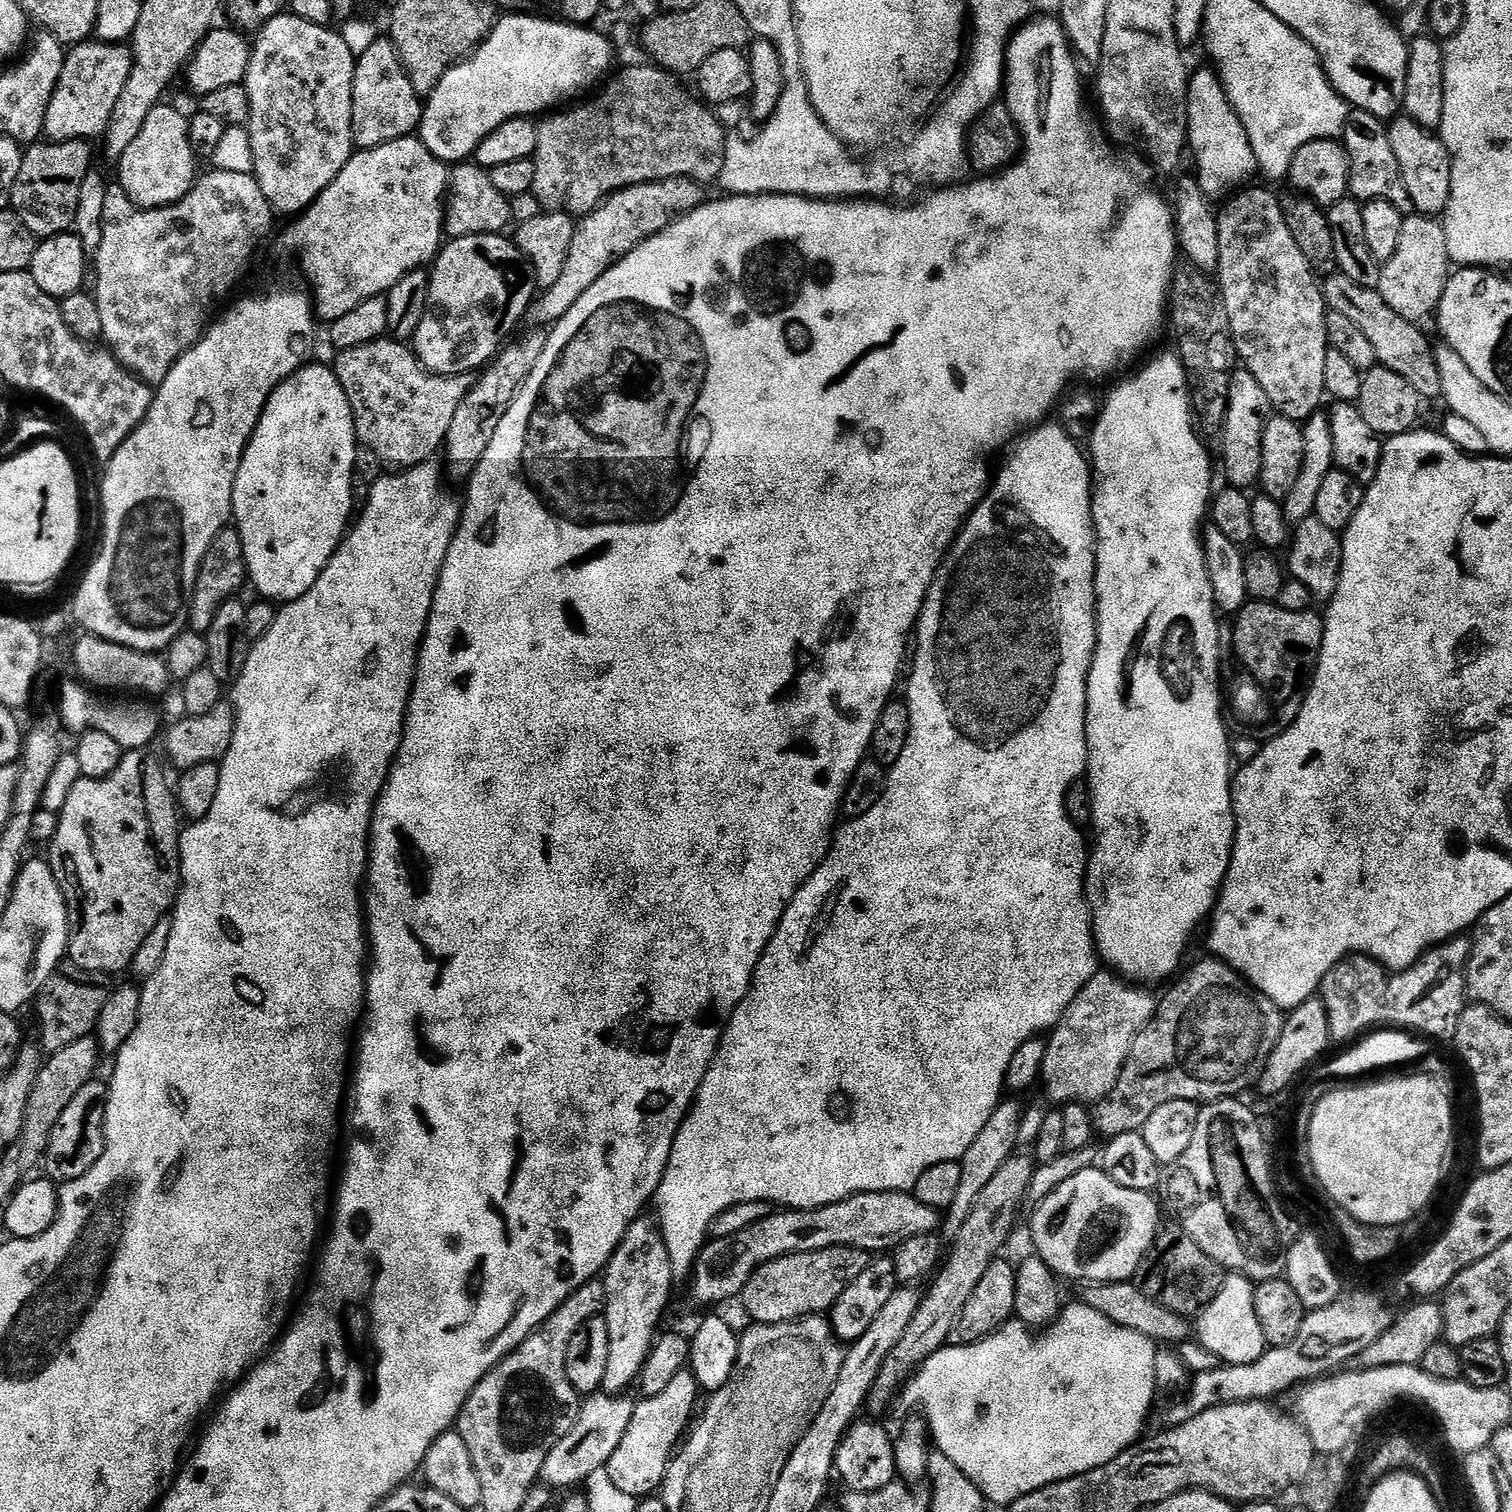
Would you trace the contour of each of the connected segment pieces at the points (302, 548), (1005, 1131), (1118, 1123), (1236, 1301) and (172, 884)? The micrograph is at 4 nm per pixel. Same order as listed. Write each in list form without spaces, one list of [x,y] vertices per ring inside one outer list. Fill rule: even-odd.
[[[312,362],[303,368],[299,368],[295,374],[283,380],[272,391],[272,396],[266,402],[258,426],[254,430],[250,442],[244,447],[244,457],[238,466],[238,474],[234,482],[232,520],[234,521],[236,533],[240,536],[247,579],[250,581],[250,584],[256,587],[256,592],[260,595],[257,597],[261,601],[271,602],[276,606],[291,604],[293,600],[302,598],[302,594],[306,594],[306,590],[310,590],[310,586],[314,586],[314,582],[318,582],[322,570],[326,570],[326,566],[332,561],[332,556],[336,552],[336,549],[344,541],[344,537],[350,528],[350,521],[353,519],[352,480],[354,481],[356,470],[354,466],[354,454],[358,447],[358,441],[356,439],[354,418],[352,417],[352,407],[346,398],[346,390],[342,390],[342,386],[338,382],[335,371],[331,367],[323,368],[322,365],[316,363]]]
[[[1001,1099],[994,1114],[990,1114],[990,1122],[982,1126],[982,1134],[978,1134],[978,1138],[970,1142],[970,1150],[966,1150],[966,1154],[959,1160],[962,1166],[962,1178],[958,1185],[958,1195],[947,1208],[942,1220],[942,1232],[945,1237],[948,1235],[948,1238],[954,1238],[958,1230],[962,1230],[966,1218],[970,1218],[970,1210],[974,1210],[974,1202],[978,1202],[978,1194],[982,1194],[982,1189],[993,1180],[994,1174],[1002,1167],[1002,1162],[1006,1162],[1006,1158],[1010,1158],[1017,1151],[1018,1130],[1022,1127],[1026,1108],[1016,1100],[1019,1099]]]
[[[1215,958],[1200,960],[1163,997],[1159,997],[1152,1020],[1134,1038],[1134,1046],[1124,1063],[1122,1074],[1105,1100],[1091,1109],[1092,1122],[1104,1138],[1140,1132],[1151,1121],[1158,1106],[1195,1098],[1200,1102],[1239,1097],[1255,1085],[1264,1073],[1274,1046],[1282,1038],[1285,1013],[1266,994],[1262,994],[1229,965]]]
[[[1225,1275],[1218,1294],[1214,1294],[1212,1301],[1194,1317],[1194,1340],[1210,1354],[1216,1354],[1224,1366],[1246,1366],[1250,1362],[1258,1362],[1258,1358],[1262,1358],[1262,1354],[1269,1349],[1266,1334],[1262,1334],[1262,1326],[1258,1323],[1258,1312],[1254,1310],[1255,1293],[1256,1284],[1245,1276]]]
[[[128,750],[118,762],[118,770],[101,780],[86,780],[80,778],[69,792],[65,805],[59,810],[58,830],[50,841],[46,859],[52,867],[54,878],[64,895],[64,901],[68,907],[68,950],[67,959],[77,964],[79,971],[84,974],[104,974],[100,972],[120,972],[129,967],[138,954],[138,946],[146,942],[150,932],[157,926],[160,919],[167,917],[173,911],[176,897],[180,895],[180,833],[182,831],[181,813],[178,811],[173,785],[168,784],[160,764],[144,750]]]

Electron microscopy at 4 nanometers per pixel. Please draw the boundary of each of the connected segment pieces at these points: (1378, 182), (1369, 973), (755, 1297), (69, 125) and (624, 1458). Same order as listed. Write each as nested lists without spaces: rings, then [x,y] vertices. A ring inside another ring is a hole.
[[[1359,110],[1349,111],[1342,133],[1344,151],[1348,153],[1348,191],[1361,202],[1385,200],[1394,205],[1404,216],[1413,215],[1410,194],[1406,194],[1406,182],[1398,170],[1398,158],[1390,150],[1390,138],[1385,121],[1374,114]]]
[[[1453,938],[1429,948],[1417,964],[1401,972],[1389,971],[1384,965],[1371,960],[1368,956],[1348,956],[1345,960],[1339,960],[1330,970],[1330,974],[1326,974],[1319,991],[1326,1006],[1326,1014],[1330,1018],[1330,1034],[1333,1041],[1352,1039],[1355,1041],[1369,1030],[1376,1030],[1381,1026],[1387,1026],[1392,1030],[1411,1030],[1425,1037],[1437,1036],[1440,1040],[1446,1039],[1447,1036],[1448,1039],[1455,1037],[1458,1018],[1466,1007],[1468,955],[1471,952],[1472,945],[1467,939]]]
[[[827,1248],[806,1254],[790,1254],[766,1262],[750,1278],[742,1293],[744,1308],[758,1324],[789,1324],[805,1316],[827,1313],[842,1298],[842,1290],[866,1270],[869,1253],[860,1248]]]
[[[85,42],[71,45],[67,49],[62,78],[58,78],[58,86],[54,86],[54,98],[50,98],[50,106],[46,110],[44,136],[49,141],[86,140],[89,142],[103,137],[110,122],[110,114],[114,114],[114,106],[126,87],[126,78],[130,78],[132,69],[132,53],[123,43],[105,44],[103,42]]]
[[[685,1370],[678,1373],[666,1386],[666,1390],[662,1390],[662,1394],[654,1394],[636,1404],[630,1426],[618,1450],[614,1450],[606,1465],[618,1490],[637,1498],[648,1498],[655,1493],[652,1492],[655,1488],[657,1491],[658,1486],[663,1485],[664,1475],[674,1459],[674,1453],[693,1423],[692,1411],[696,1408],[699,1396],[702,1396],[702,1389],[695,1374],[691,1370]]]

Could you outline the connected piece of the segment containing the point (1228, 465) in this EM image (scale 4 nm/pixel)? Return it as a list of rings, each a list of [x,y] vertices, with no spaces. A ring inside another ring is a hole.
[[[1236,370],[1228,377],[1228,405],[1222,429],[1224,436],[1224,476],[1229,485],[1241,490],[1259,485],[1262,474],[1262,434],[1270,419],[1270,405],[1266,390],[1258,386],[1254,374]]]

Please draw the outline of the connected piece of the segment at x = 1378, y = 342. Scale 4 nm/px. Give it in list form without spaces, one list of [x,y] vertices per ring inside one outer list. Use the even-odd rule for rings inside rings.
[[[1339,274],[1322,280],[1322,291],[1324,303],[1331,311],[1346,314],[1346,318],[1350,318],[1350,322],[1354,322],[1354,326],[1358,326],[1358,330],[1366,334],[1370,346],[1374,346],[1377,361],[1383,367],[1394,370],[1394,374],[1402,374],[1402,378],[1406,378],[1406,382],[1410,382],[1410,386],[1414,386],[1414,390],[1418,390],[1421,396],[1440,396],[1440,379],[1434,352],[1431,346],[1429,348],[1428,340],[1420,329],[1423,327],[1419,323],[1394,314],[1394,310],[1386,306],[1377,289],[1363,288]]]

